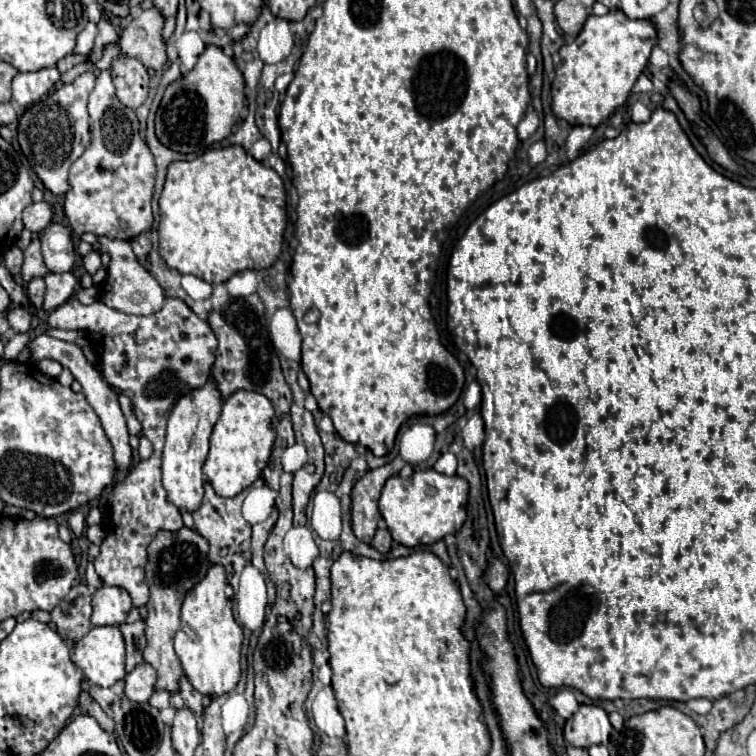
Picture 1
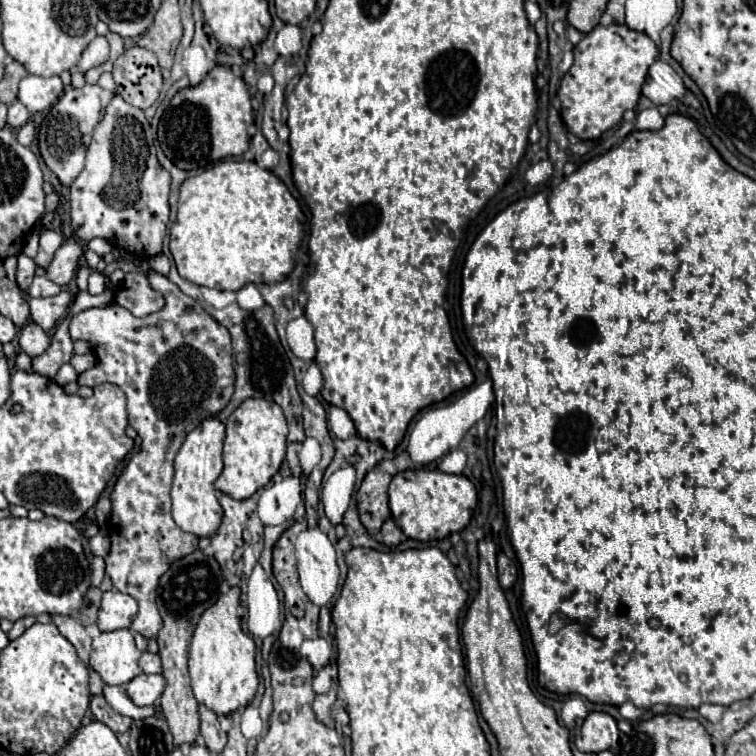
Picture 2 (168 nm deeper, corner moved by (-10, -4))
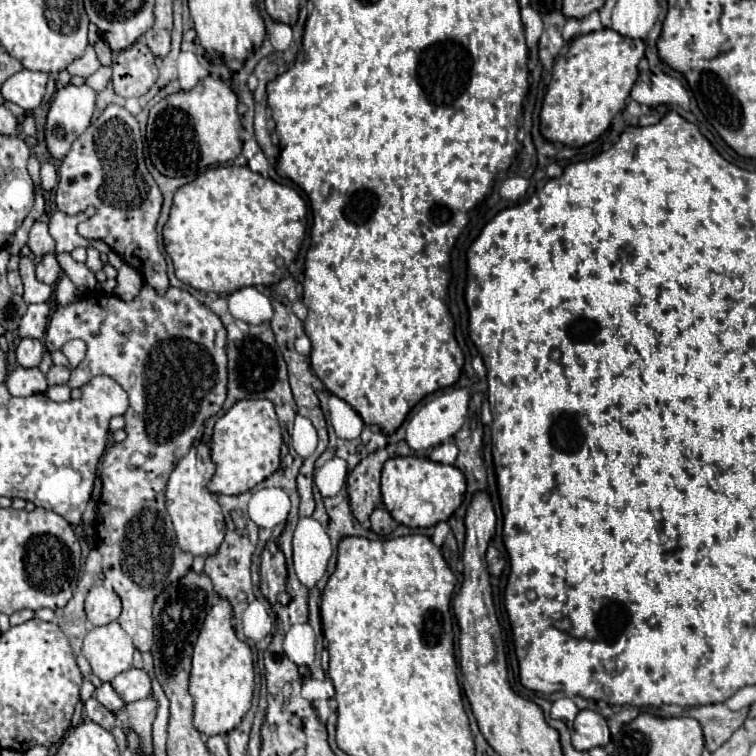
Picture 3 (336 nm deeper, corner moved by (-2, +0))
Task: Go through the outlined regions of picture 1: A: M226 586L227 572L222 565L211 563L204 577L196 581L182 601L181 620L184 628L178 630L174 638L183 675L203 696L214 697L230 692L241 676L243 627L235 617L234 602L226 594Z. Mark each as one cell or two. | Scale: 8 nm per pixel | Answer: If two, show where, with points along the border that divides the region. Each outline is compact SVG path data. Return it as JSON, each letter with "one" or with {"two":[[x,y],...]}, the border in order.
{"A":"one"}

